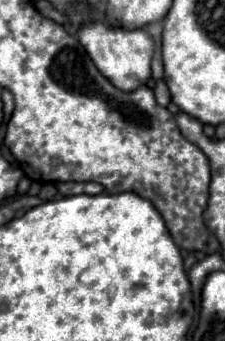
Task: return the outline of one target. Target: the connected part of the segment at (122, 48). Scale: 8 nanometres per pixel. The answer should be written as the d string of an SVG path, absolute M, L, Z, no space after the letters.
M95 22L89 26L83 26L79 30L79 42L99 68L103 76L111 80L119 90L133 92L139 86L147 84L151 78L151 58L155 52L155 42L151 34L143 28L139 30L125 30L125 28L111 28L105 22Z

